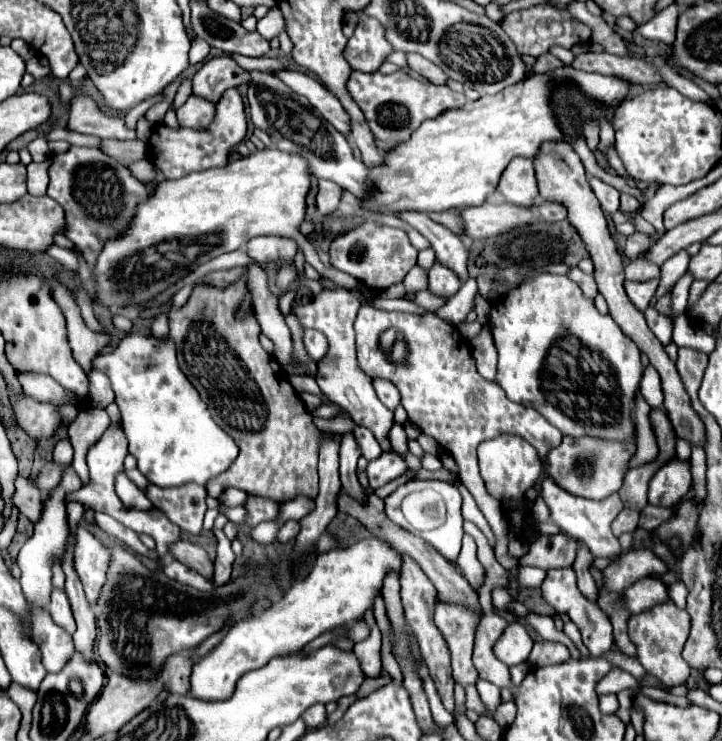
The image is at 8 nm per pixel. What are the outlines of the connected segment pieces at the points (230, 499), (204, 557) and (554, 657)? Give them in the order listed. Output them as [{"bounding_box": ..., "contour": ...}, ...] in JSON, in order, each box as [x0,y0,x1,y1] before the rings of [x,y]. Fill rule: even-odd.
[{"bounding_box":[219,488,247,507],"contour":[[[227,488],[219,497],[222,505],[227,507],[234,507],[243,505],[247,498],[247,494],[236,488]]]},{"bounding_box":[168,541,212,579],"contour":[[[176,541],[176,543],[170,545],[168,553],[170,553],[174,559],[182,561],[184,565],[190,565],[190,567],[192,567],[194,571],[198,571],[202,577],[208,577],[208,579],[212,577],[212,561],[208,559],[208,553],[206,553],[202,547],[194,545],[194,543],[190,543],[190,541]]]},{"bounding_box":[526,641,570,669],"contour":[[[536,641],[526,663],[528,667],[538,669],[542,665],[554,665],[556,661],[566,661],[566,657],[570,657],[570,651],[566,645],[554,643],[554,641]]]}]

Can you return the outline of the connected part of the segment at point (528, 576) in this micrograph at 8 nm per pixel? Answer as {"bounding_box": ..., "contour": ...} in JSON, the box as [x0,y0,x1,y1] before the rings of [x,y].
{"bounding_box":[516,565,546,589],"contour":[[[518,565],[516,583],[518,583],[520,589],[524,589],[524,587],[540,587],[544,577],[546,577],[546,571],[542,571],[540,567],[522,567],[522,565]]]}

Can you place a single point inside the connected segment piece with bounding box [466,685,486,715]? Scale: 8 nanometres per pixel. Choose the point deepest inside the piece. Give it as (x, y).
(472, 701)

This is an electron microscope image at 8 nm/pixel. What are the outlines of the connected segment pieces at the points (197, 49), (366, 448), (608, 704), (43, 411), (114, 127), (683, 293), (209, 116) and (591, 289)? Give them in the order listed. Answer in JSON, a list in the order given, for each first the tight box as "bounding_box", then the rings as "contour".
[{"bounding_box":[190,37,210,65],"contour":[[[200,37],[192,39],[192,45],[190,45],[190,65],[202,63],[206,59],[208,51],[210,51],[210,45],[204,39],[200,39]]]},{"bounding_box":[354,427,382,459],"contour":[[[354,427],[354,437],[358,441],[358,447],[362,451],[362,457],[374,459],[382,449],[378,449],[378,441],[374,441],[374,435],[366,427]]]},{"bounding_box":[600,695,618,713],"contour":[[[600,695],[600,709],[602,713],[616,713],[618,711],[618,699],[616,695]]]},{"bounding_box":[14,397,58,439],"contour":[[[22,397],[18,409],[14,409],[18,425],[34,439],[44,439],[54,435],[58,427],[58,413],[54,413],[52,403],[38,403],[32,397]]]},{"bounding_box":[68,95,136,139],"contour":[[[86,95],[72,99],[68,127],[78,133],[96,135],[100,139],[136,139],[136,131],[126,127],[124,117],[104,113],[96,101]]]},{"bounding_box":[670,273,692,317],"contour":[[[686,273],[686,275],[674,285],[672,295],[670,295],[670,301],[672,301],[672,303],[670,303],[670,313],[672,313],[674,317],[686,313],[686,309],[688,309],[688,291],[690,291],[690,285],[692,285],[690,273]]]},{"bounding_box":[176,95,216,129],"contour":[[[190,95],[188,101],[176,111],[178,115],[178,125],[188,127],[188,129],[208,129],[208,125],[214,121],[216,115],[216,105],[208,99],[202,99],[198,95]]]},{"bounding_box":[568,267,598,299],"contour":[[[574,267],[574,269],[568,273],[568,277],[574,279],[574,281],[580,285],[582,293],[584,293],[588,299],[594,299],[594,297],[598,295],[598,285],[596,285],[596,281],[594,281],[592,275],[582,273],[578,267]]]}]

